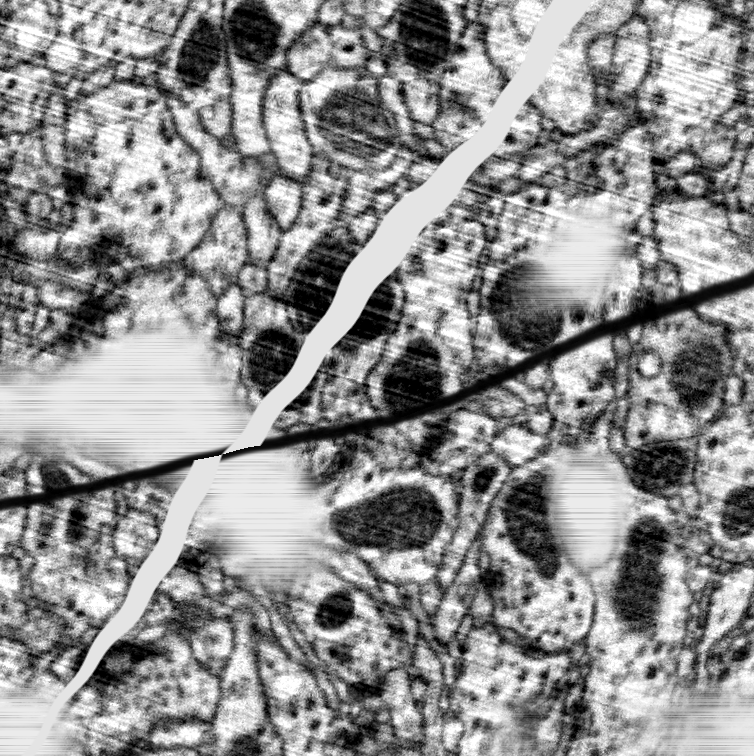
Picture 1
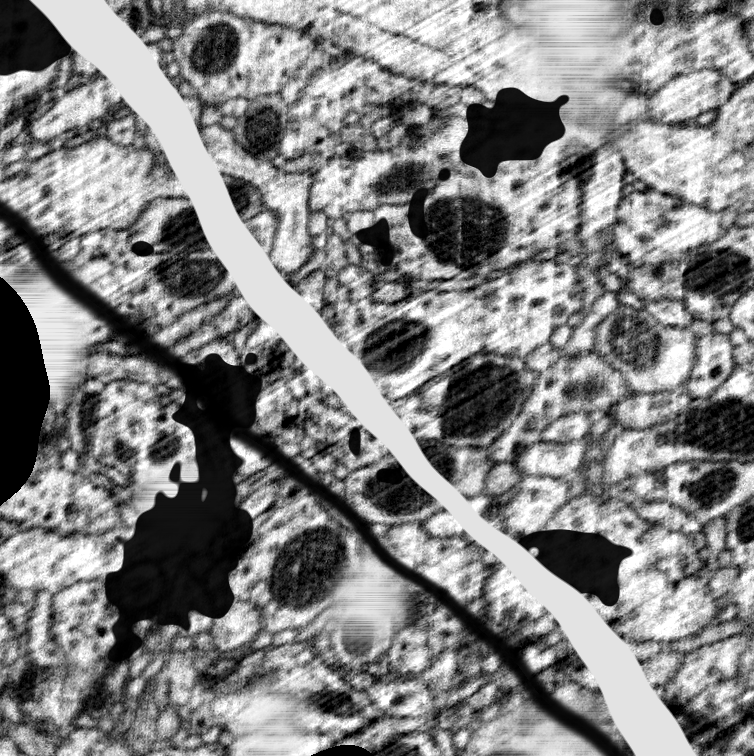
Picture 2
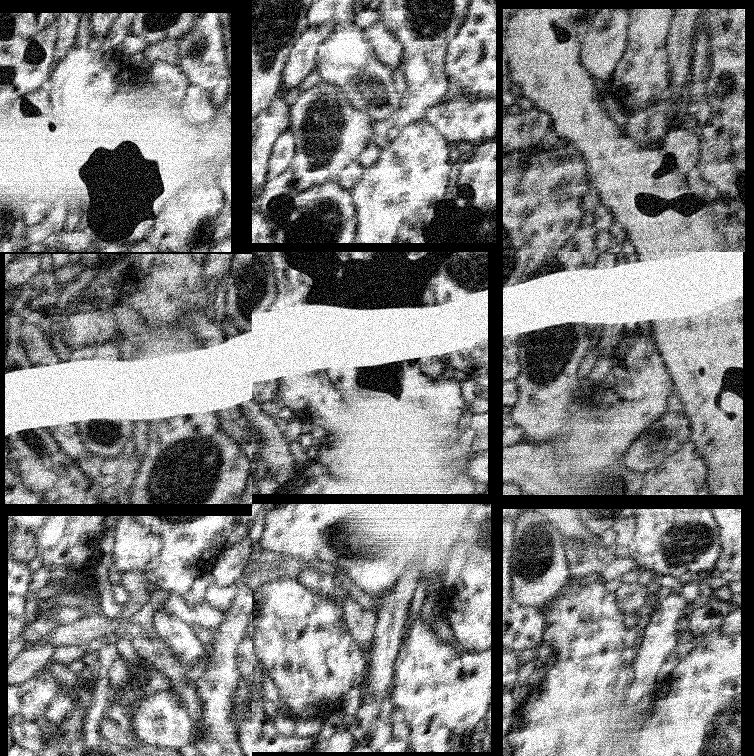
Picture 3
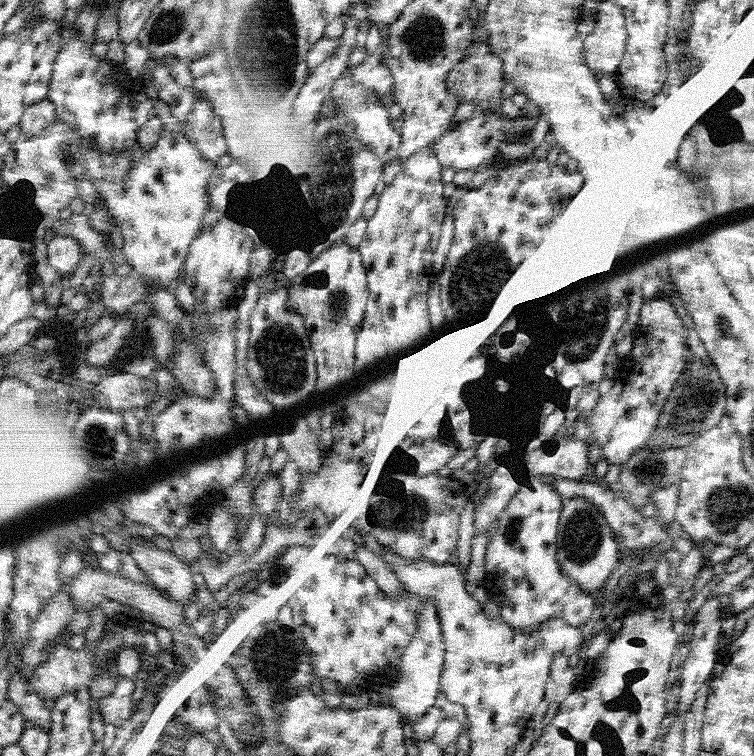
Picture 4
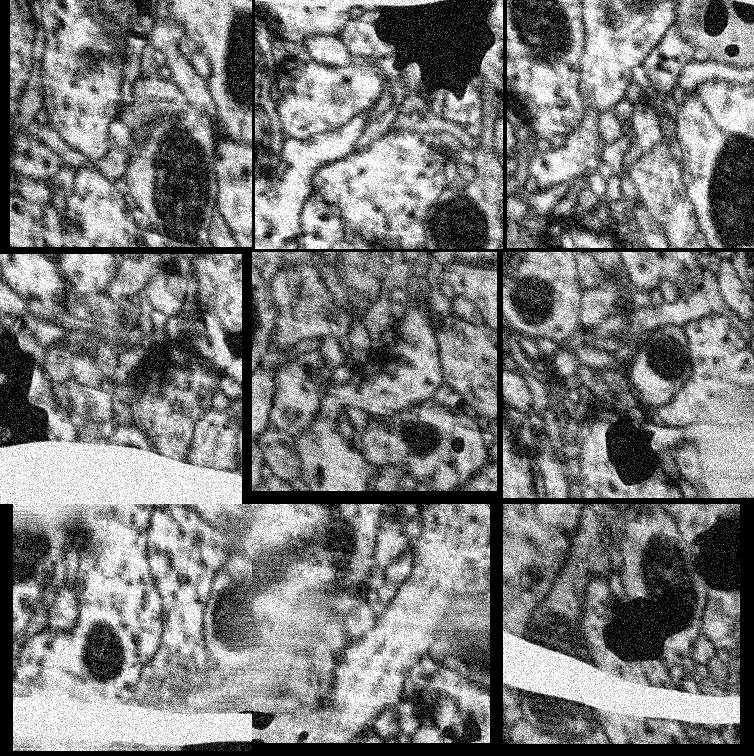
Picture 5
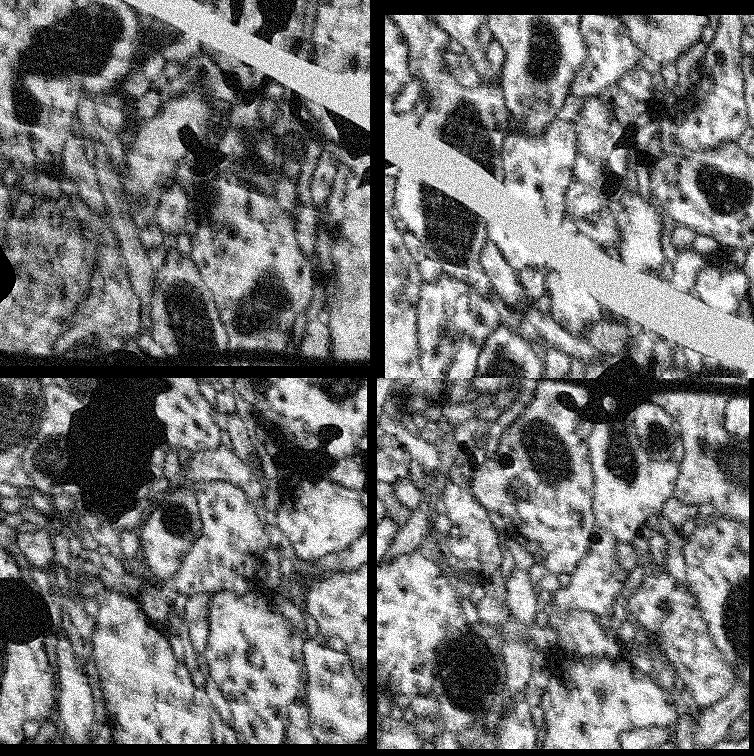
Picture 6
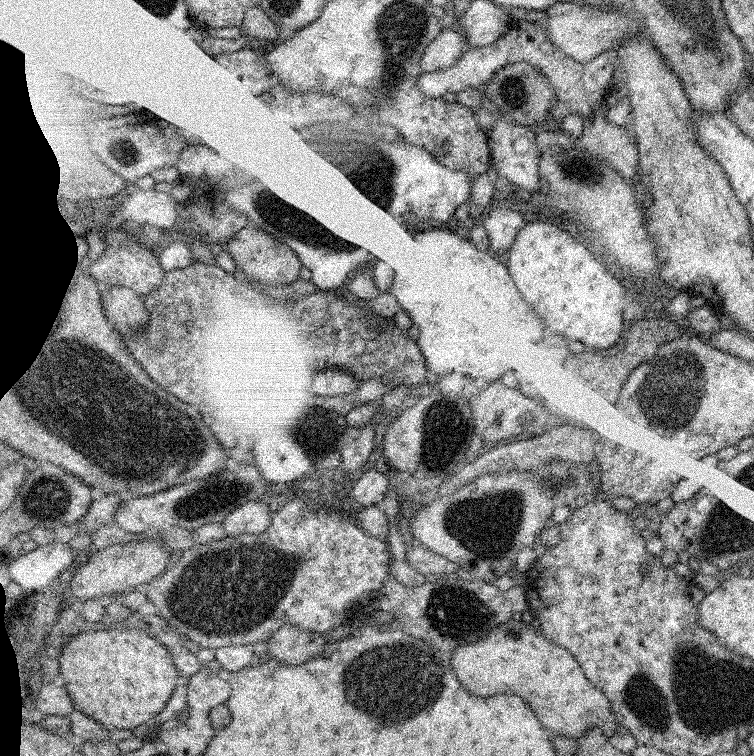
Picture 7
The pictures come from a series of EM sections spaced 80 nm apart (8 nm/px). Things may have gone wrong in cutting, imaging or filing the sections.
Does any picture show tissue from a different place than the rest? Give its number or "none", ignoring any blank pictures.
7

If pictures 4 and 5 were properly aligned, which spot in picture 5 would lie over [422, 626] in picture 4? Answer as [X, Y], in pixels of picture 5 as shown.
[321, 192]

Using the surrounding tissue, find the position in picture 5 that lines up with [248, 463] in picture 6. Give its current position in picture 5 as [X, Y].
[737, 303]

